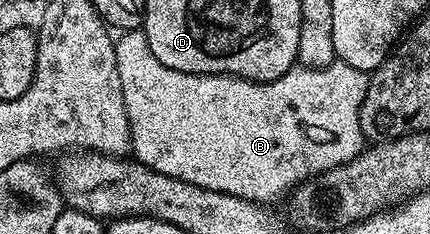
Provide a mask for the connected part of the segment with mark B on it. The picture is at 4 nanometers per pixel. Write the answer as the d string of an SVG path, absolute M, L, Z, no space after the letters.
M125 31L116 38L117 66L119 67L119 79L123 87L123 103L127 107L129 116L129 130L133 136L131 153L136 160L149 169L159 171L163 175L171 175L180 181L186 181L192 185L198 185L211 191L219 191L227 195L242 197L248 201L258 203L271 203L280 193L288 194L290 190L310 180L319 173L326 173L340 165L346 165L351 159L357 157L363 145L357 140L362 140L361 131L361 104L365 98L365 92L369 86L369 77L363 71L351 67L347 63L334 60L322 69L308 67L294 67L288 69L279 79L274 81L246 81L244 77L232 75L202 75L200 73L180 73L174 69L163 67L155 55L151 55L151 47L147 43L144 32Z

